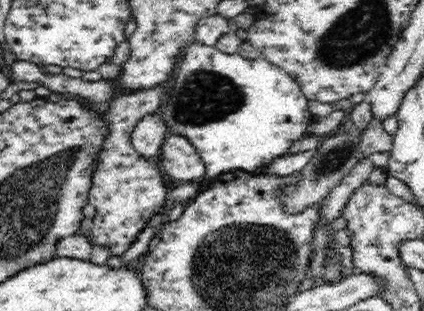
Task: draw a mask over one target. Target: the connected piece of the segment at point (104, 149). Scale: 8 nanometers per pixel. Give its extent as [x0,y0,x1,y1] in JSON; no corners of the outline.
[86,82,168,256]

